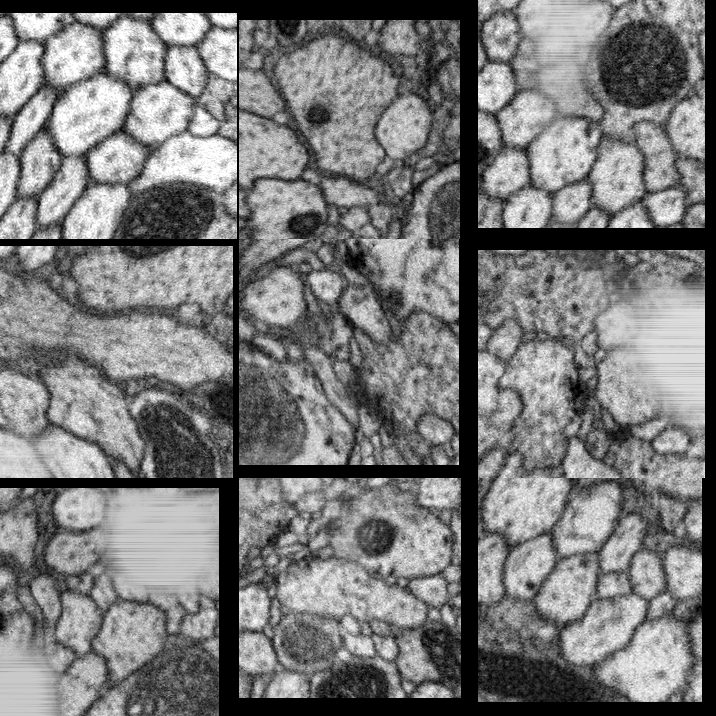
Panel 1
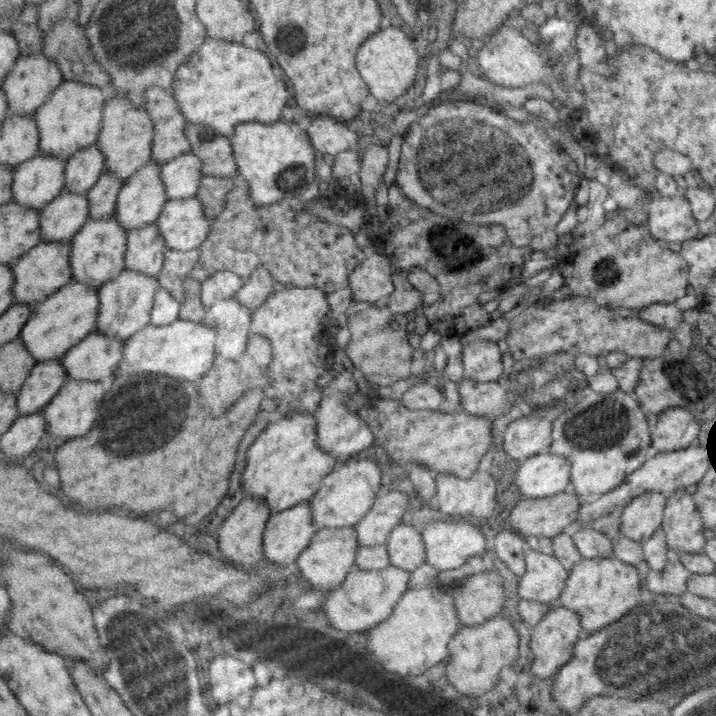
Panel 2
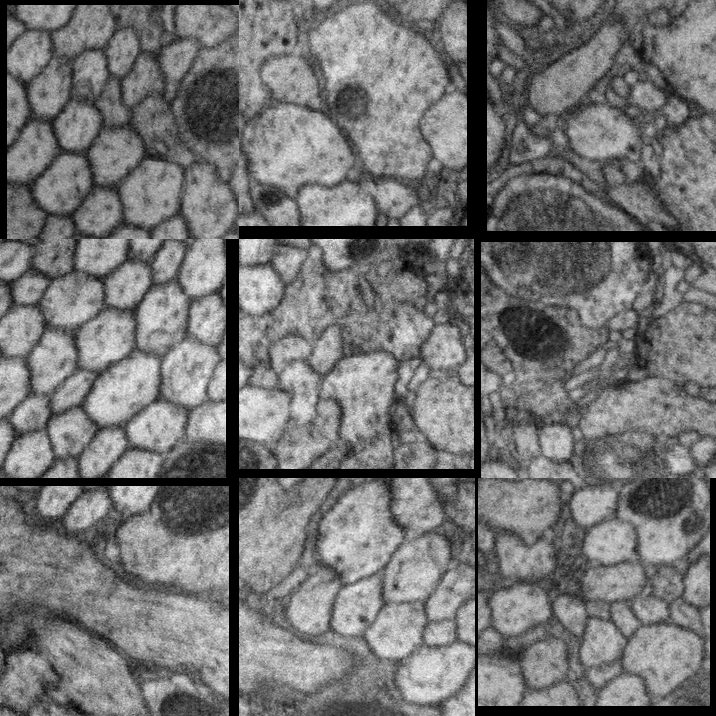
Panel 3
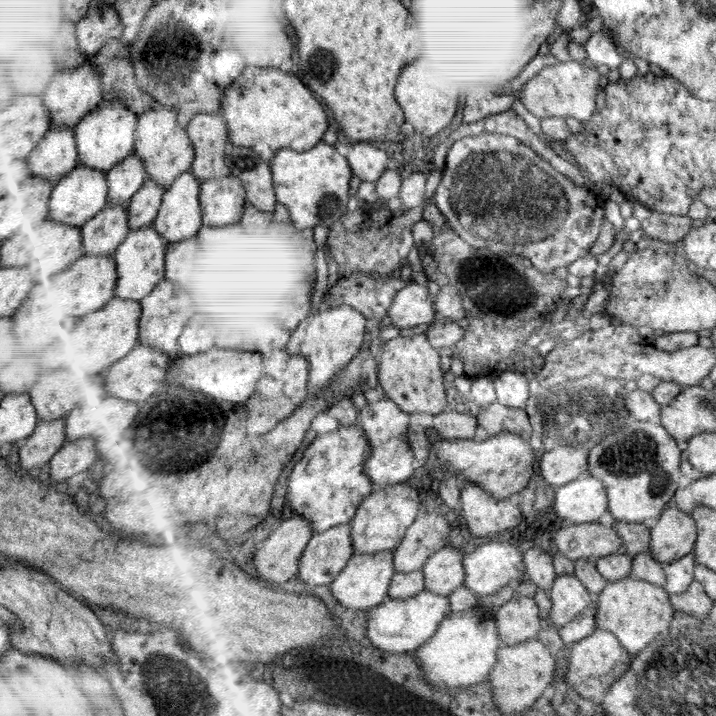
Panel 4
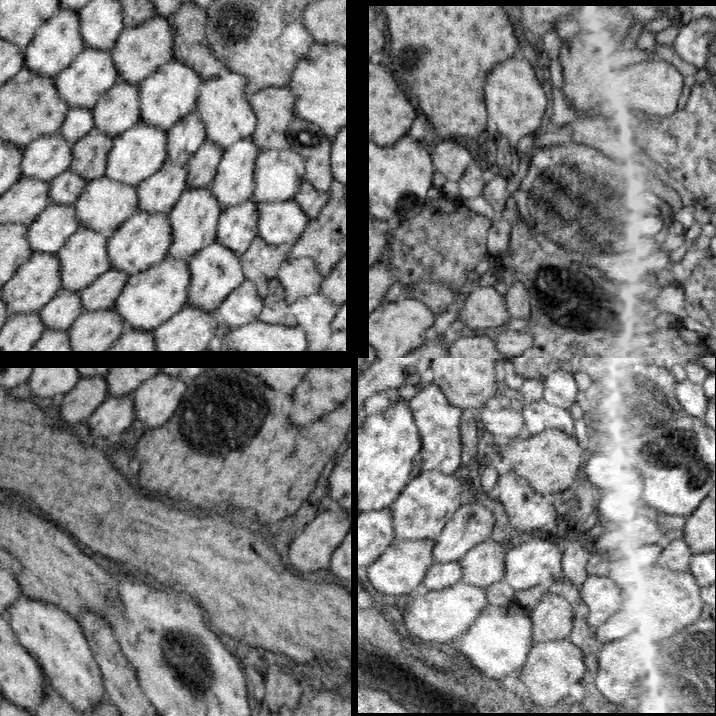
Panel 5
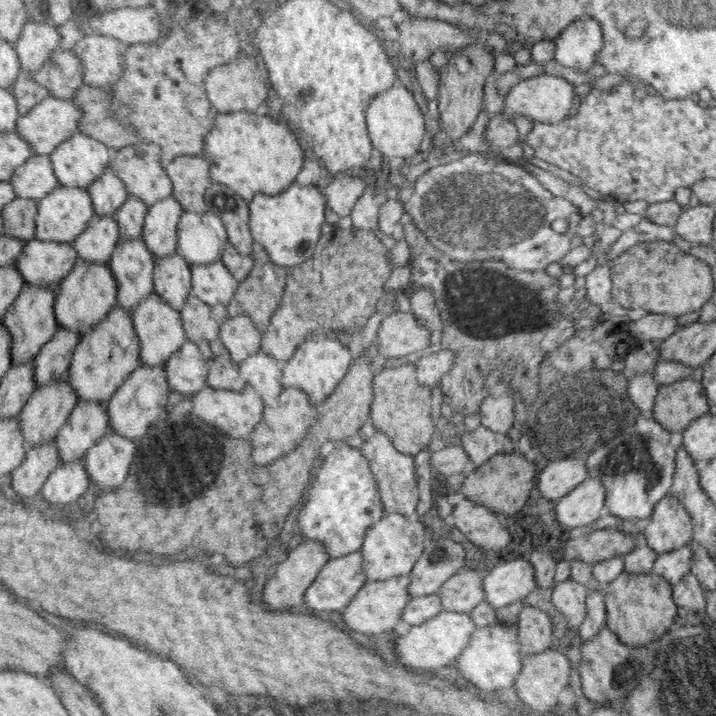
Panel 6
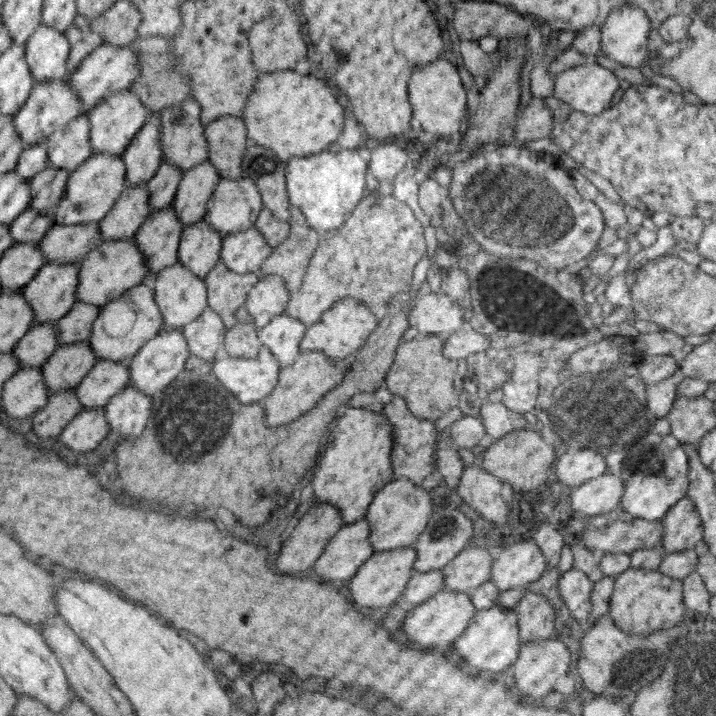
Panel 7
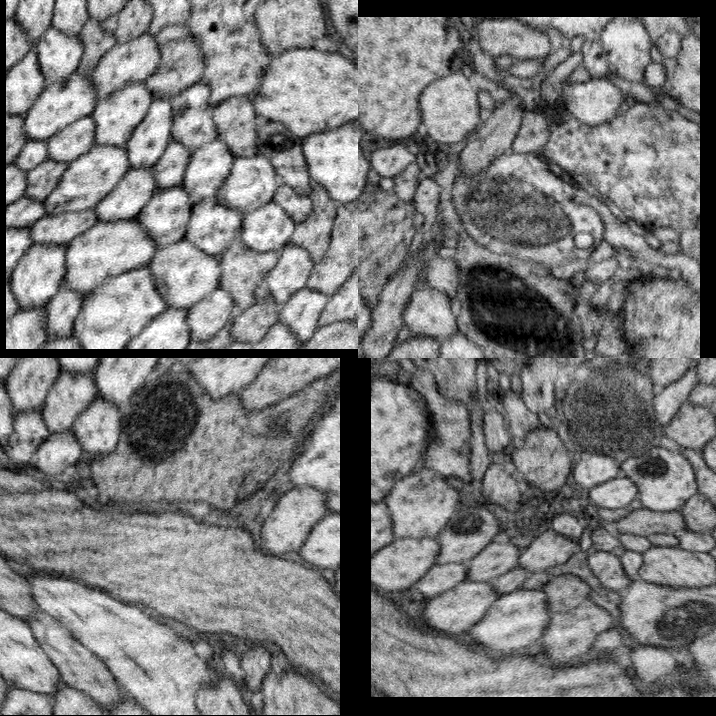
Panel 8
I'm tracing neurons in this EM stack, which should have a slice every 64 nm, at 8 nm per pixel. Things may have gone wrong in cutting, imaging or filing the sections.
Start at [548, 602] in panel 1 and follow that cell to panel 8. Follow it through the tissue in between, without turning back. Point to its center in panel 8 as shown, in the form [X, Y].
[400, 565]

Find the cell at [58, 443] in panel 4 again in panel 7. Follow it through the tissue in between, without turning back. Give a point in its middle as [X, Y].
[63, 407]

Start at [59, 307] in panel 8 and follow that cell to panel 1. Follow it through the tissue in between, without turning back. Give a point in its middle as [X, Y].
[27, 125]

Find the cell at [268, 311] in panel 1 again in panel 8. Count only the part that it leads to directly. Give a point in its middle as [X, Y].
[597, 100]

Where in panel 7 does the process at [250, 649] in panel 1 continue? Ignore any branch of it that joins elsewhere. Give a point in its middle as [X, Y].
[497, 421]

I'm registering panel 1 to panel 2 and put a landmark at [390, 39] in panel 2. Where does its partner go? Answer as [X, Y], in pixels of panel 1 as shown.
[410, 104]

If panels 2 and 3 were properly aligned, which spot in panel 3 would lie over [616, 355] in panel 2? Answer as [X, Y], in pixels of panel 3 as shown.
[689, 438]

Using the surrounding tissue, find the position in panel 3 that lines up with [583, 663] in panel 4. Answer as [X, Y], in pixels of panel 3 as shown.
[616, 701]

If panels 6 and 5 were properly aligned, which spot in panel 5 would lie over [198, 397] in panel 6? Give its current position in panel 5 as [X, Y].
[249, 329]

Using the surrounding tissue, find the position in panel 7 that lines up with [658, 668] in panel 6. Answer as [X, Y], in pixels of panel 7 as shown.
[660, 669]

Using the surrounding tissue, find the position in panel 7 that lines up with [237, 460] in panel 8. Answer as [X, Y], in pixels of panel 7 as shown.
[269, 467]

